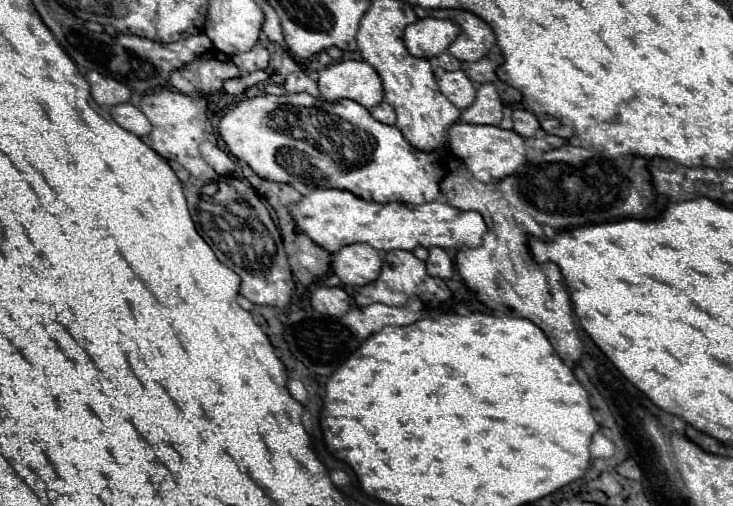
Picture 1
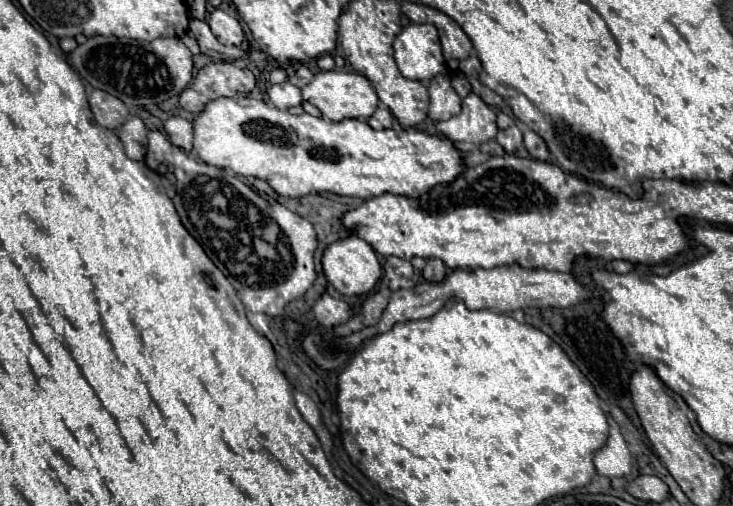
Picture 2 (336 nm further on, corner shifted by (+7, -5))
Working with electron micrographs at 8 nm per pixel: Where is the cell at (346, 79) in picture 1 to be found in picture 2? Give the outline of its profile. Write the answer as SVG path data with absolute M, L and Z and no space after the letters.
M330 70L330 72L318 72L310 84L302 88L302 100L314 104L322 116L330 118L332 122L340 122L346 118L358 118L358 120L368 120L374 110L378 108L378 96L372 88L372 84L356 72L340 72L340 70Z

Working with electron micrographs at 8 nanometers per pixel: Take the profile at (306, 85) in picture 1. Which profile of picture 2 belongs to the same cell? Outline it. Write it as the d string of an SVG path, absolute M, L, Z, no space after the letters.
M284 82L284 84L272 84L268 88L268 98L272 100L272 104L278 110L288 110L292 106L300 106L302 104L302 96L300 96L300 88Z

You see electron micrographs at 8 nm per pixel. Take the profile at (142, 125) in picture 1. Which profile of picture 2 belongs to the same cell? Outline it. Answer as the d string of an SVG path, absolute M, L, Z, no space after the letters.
M130 118L126 124L122 124L122 128L118 130L118 138L122 140L124 152L128 158L144 160L146 144L148 144L146 134L148 134L148 128L140 118Z

